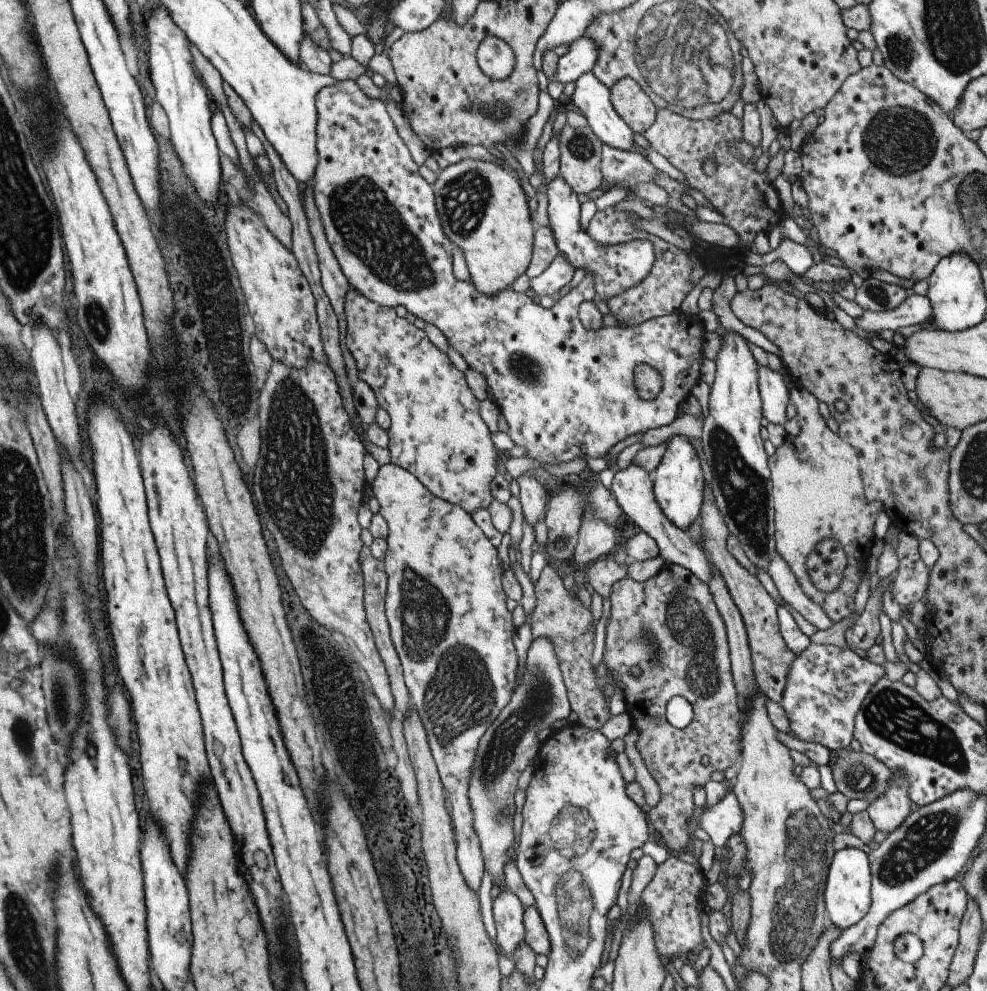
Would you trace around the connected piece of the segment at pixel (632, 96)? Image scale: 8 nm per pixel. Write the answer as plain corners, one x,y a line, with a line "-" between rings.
621,78
610,88
610,102
634,133
643,135
656,120
658,110
654,102
632,78

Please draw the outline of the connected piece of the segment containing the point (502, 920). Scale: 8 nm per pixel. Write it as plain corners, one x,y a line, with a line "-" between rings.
507,889
502,891
493,900
492,910
498,935
495,944
499,951
510,956
520,942
525,940
525,926
523,924
523,912
525,909
520,898

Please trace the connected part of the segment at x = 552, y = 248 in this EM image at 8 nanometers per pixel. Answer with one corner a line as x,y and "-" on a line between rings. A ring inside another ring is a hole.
549,226
538,228
534,233
532,260
528,264
526,274
530,279
540,276
558,255
558,247
552,229

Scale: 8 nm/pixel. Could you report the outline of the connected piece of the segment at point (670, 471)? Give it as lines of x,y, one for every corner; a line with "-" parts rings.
679,434
670,438
666,452
652,477
654,498
660,510
670,518
674,526
680,530
687,530
692,522
699,520
702,502
704,502
705,481
697,450
686,436

